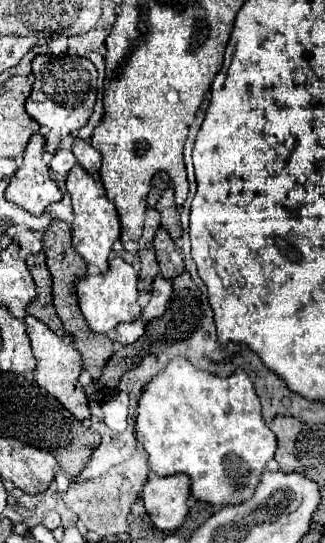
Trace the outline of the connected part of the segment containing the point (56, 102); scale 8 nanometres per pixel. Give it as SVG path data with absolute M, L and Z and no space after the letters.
M41 54L33 58L33 76L35 76L35 82L25 102L25 110L29 112L31 118L35 118L41 126L49 130L45 150L55 152L59 140L71 134L73 130L85 126L89 116L93 114L93 104L95 104L93 84L97 80L97 70L91 64L91 60L81 56Z

